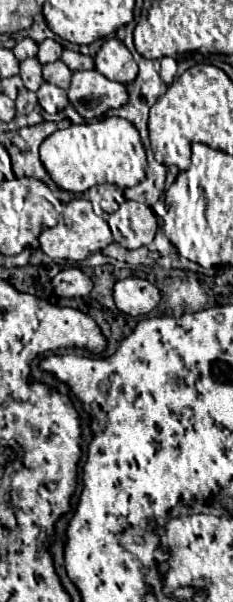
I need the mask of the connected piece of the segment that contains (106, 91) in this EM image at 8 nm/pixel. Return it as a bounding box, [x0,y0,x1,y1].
[69,71,129,119]

